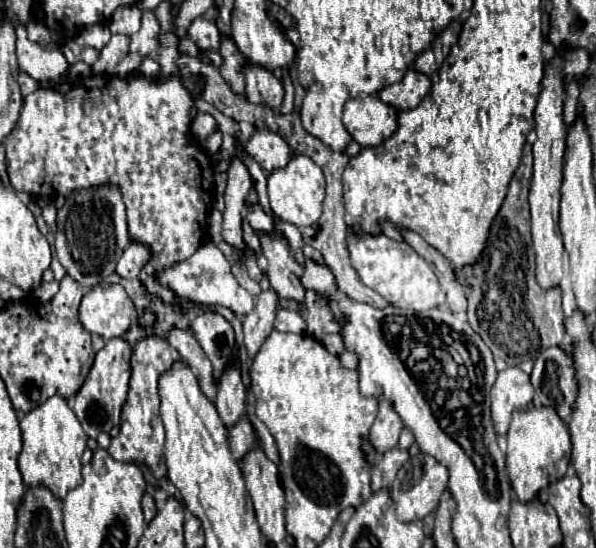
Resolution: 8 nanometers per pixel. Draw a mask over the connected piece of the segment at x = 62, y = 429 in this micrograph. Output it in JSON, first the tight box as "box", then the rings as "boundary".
{"box":[17,395,87,497],"boundary":[[[53,395],[19,419],[23,449],[17,457],[25,485],[47,485],[57,497],[65,497],[69,489],[81,483],[81,455],[87,435],[75,417],[69,401],[63,395]]]}

